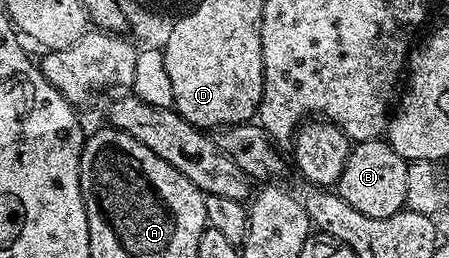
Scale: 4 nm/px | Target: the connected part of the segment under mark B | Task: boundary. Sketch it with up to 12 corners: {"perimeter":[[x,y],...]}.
{"perimeter":[[386,139],[352,147],[337,191],[369,218],[404,211],[408,161]]}

